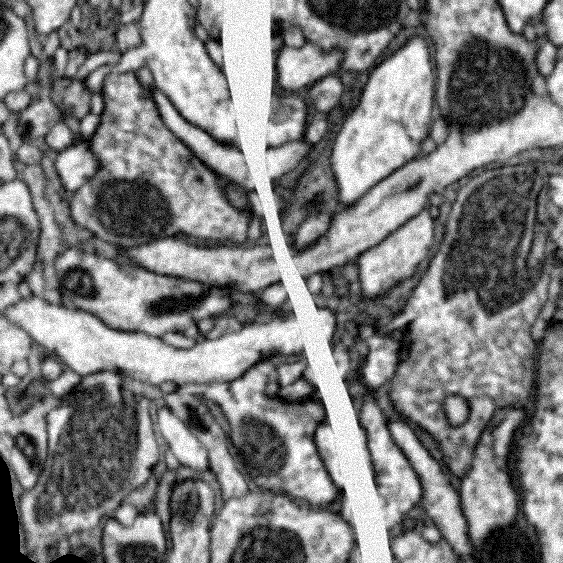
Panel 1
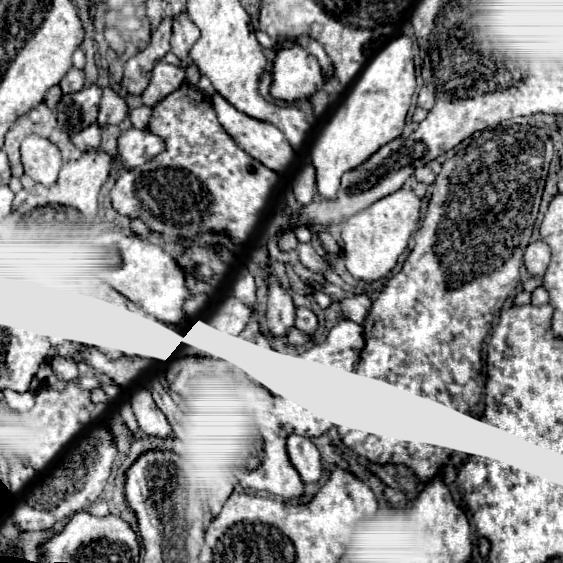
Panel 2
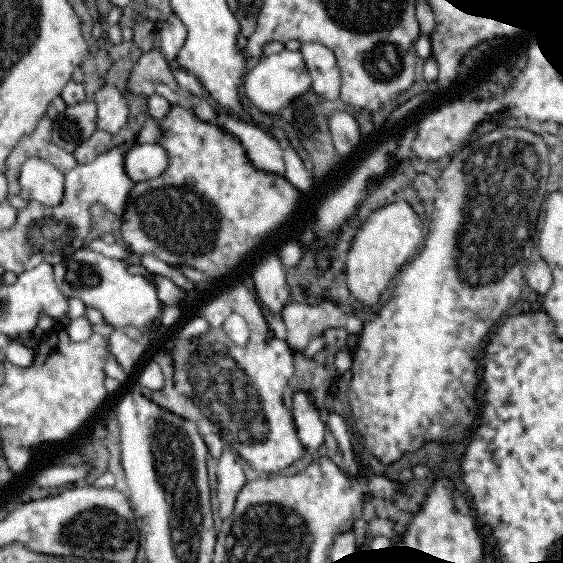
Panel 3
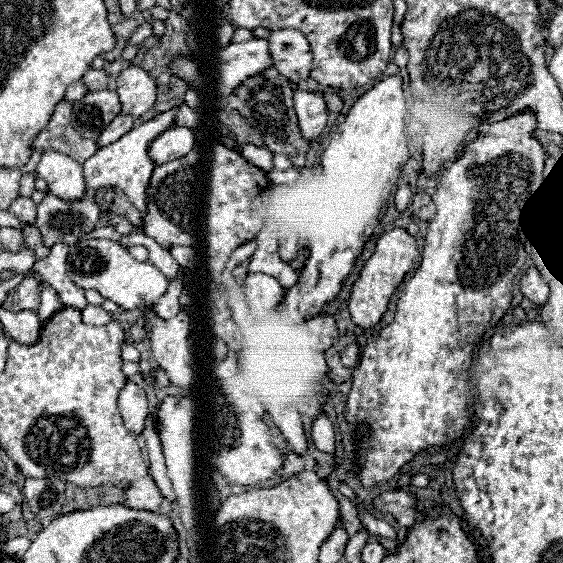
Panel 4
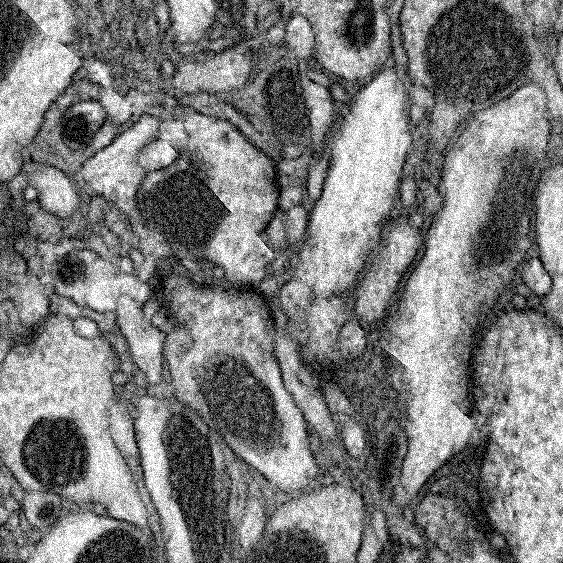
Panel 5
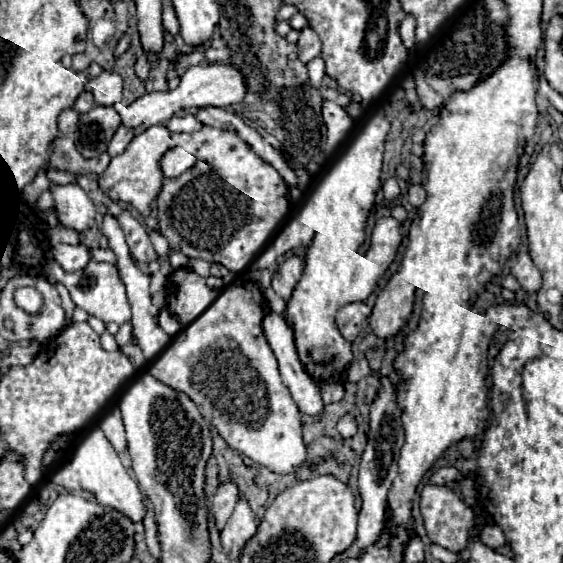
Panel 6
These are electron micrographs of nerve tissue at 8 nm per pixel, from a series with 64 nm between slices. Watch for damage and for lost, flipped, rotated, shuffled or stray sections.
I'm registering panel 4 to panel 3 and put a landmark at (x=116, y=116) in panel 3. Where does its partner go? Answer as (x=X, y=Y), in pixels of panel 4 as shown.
(x=138, y=103)

